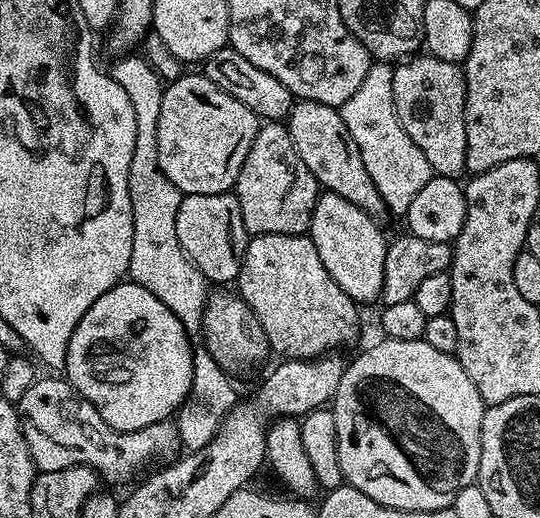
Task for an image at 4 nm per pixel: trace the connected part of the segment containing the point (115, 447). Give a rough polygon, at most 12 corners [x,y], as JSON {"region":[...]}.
{"region":[[66,378],[17,404],[39,471],[127,479],[180,450],[171,419],[114,431]]}

